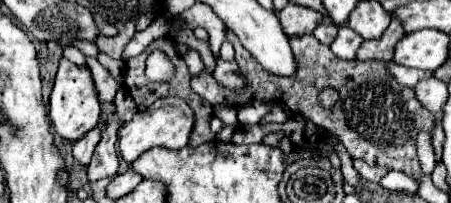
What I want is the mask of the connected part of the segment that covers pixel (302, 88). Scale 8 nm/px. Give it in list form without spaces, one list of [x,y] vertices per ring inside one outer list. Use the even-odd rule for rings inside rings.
[[[225,30],[225,36],[227,40],[231,40],[233,48],[237,50],[235,52],[235,60],[241,68],[241,74],[245,76],[247,80],[247,96],[249,100],[273,100],[273,102],[285,102],[287,108],[293,112],[293,114],[299,114],[305,116],[307,120],[315,122],[317,126],[321,128],[327,128],[331,130],[337,138],[341,138],[345,150],[349,152],[351,158],[361,158],[365,162],[369,162],[371,166],[389,166],[391,170],[401,170],[405,174],[409,174],[417,184],[421,184],[421,178],[423,178],[423,170],[421,170],[421,162],[419,162],[419,156],[417,156],[417,146],[415,146],[415,140],[417,140],[417,134],[423,130],[427,134],[433,132],[435,128],[435,116],[417,100],[415,96],[415,90],[413,88],[407,88],[407,86],[401,86],[391,74],[389,70],[385,68],[383,62],[359,62],[359,60],[341,60],[337,58],[329,46],[323,46],[315,36],[303,36],[303,38],[291,38],[291,48],[293,48],[293,54],[295,54],[295,60],[299,62],[299,68],[297,68],[297,74],[295,76],[289,76],[289,78],[283,78],[283,76],[275,76],[275,74],[269,74],[267,70],[263,70],[255,58],[241,46],[239,38],[231,32],[231,30]],[[323,88],[335,88],[339,90],[339,100],[337,100],[337,106],[333,106],[333,110],[325,110],[319,102],[317,102],[317,96]]]

